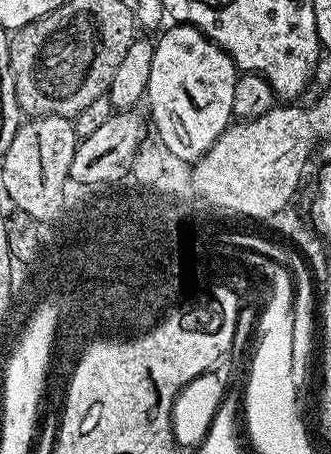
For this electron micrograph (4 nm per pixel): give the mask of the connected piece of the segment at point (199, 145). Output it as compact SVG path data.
M174 24L171 27L171 30L163 29L154 42L152 76L148 76L144 102L150 105L148 118L159 140L180 161L193 164L231 125L232 92L239 71L234 61L195 26Z

